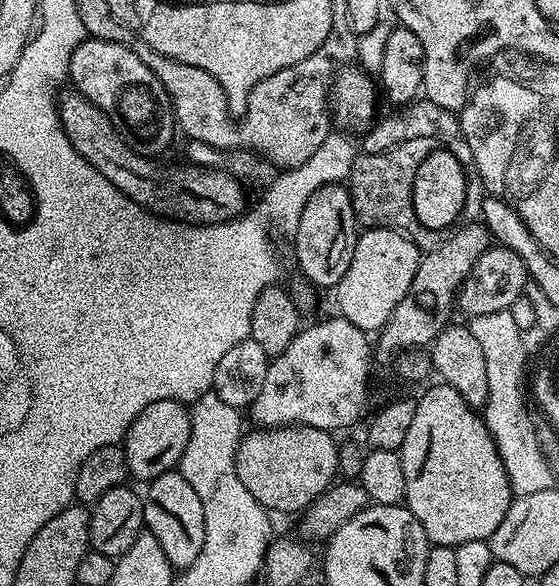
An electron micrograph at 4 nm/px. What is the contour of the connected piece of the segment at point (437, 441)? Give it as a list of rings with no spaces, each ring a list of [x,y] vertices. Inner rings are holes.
[[[429,385],[429,390],[421,398],[415,399],[414,420],[406,431],[406,440],[400,445],[402,472],[406,472],[404,502],[418,524],[422,524],[431,545],[455,548],[470,540],[491,539],[498,524],[502,524],[514,495],[512,485],[508,483],[506,468],[498,456],[498,448],[483,417],[474,407],[466,404],[466,400],[462,400],[454,388],[435,385]]]

